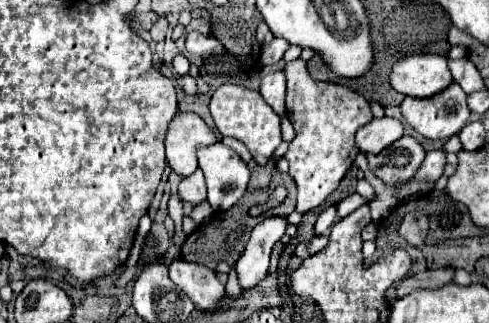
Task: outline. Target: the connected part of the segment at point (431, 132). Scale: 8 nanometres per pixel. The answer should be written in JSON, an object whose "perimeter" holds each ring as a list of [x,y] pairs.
{"perimeter":[[[452,82],[450,88],[446,88],[446,92],[440,92],[434,98],[430,96],[426,100],[418,100],[418,98],[406,96],[404,102],[400,104],[400,112],[416,132],[420,132],[430,140],[446,140],[458,134],[470,122],[470,114],[472,114],[468,108],[468,94],[462,92],[462,88],[458,88],[456,82]]]}

